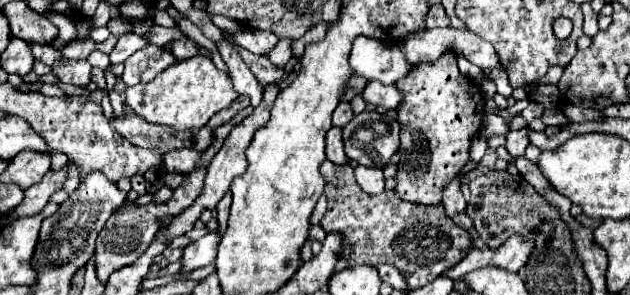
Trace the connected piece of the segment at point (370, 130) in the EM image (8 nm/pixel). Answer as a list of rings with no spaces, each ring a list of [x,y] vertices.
[[[360,113],[344,127],[346,155],[366,167],[384,167],[400,145],[400,125],[388,113]]]

